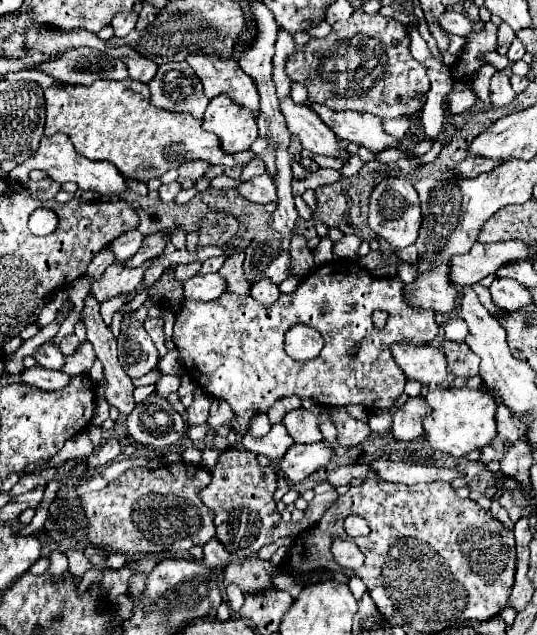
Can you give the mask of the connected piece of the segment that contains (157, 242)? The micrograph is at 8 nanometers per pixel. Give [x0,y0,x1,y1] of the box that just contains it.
[122,231,170,267]

